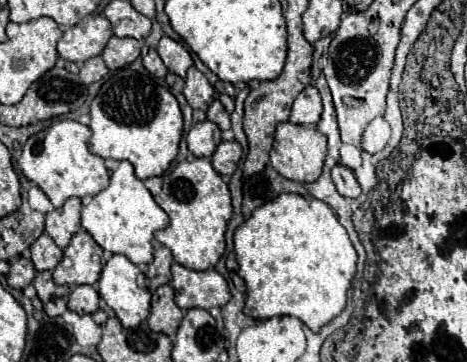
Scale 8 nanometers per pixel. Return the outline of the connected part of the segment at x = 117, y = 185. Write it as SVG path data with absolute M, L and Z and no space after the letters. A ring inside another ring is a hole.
M121 162L119 168L111 174L109 186L99 192L83 210L81 224L91 234L91 238L111 254L123 254L133 264L149 264L153 258L153 234L169 224L167 214L157 206L151 192L135 176L129 162Z

